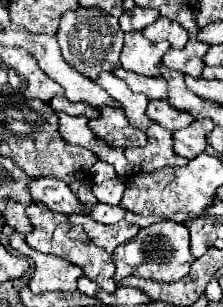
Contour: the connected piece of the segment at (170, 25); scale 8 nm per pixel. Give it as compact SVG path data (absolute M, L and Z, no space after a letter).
M159 17L153 25L145 27L143 29L143 35L149 41L153 41L153 43L155 41L161 41L161 39L167 39L173 49L183 49L185 43L187 43L187 39L189 39L187 31L179 23L169 21L169 19L163 19L163 17Z

